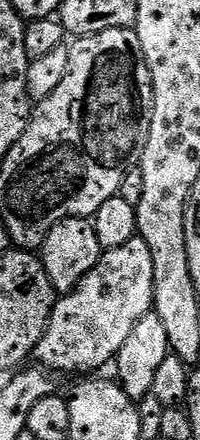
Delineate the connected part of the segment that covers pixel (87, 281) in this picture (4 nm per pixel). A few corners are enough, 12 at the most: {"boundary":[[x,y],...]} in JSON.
{"boundary":[[136,234],[56,299],[34,355],[52,373],[110,365],[152,311]]}

